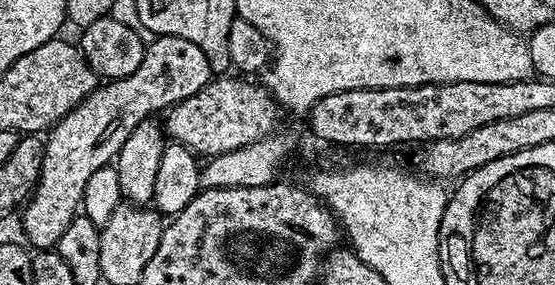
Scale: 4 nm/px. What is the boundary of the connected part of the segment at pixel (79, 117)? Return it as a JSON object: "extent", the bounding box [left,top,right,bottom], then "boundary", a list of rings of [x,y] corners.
{"extent":[24,34,211,250],"boundary":[[[166,34],[154,37],[152,41],[146,45],[143,64],[139,64],[131,76],[114,78],[98,85],[48,131],[45,155],[41,157],[41,174],[24,207],[24,241],[30,247],[37,250],[56,247],[71,220],[78,217],[83,188],[87,188],[91,172],[99,172],[99,168],[110,165],[116,159],[127,136],[135,132],[143,119],[168,111],[169,107],[187,100],[187,96],[195,96],[195,92],[211,81],[208,58],[198,45]]]}

